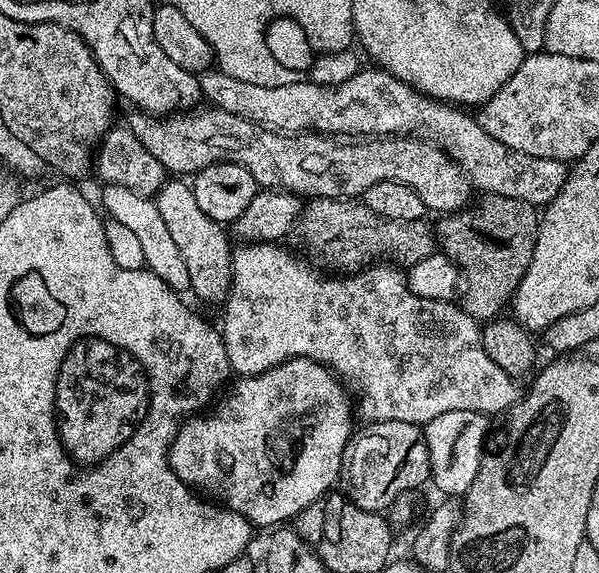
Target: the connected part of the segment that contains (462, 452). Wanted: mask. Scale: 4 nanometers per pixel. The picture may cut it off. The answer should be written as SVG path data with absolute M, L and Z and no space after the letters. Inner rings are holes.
M466 410L441 412L441 416L433 416L433 420L429 420L422 427L431 465L430 481L435 482L436 488L443 493L443 496L466 495L468 488L473 484L489 437L487 422L489 422L488 415Z

